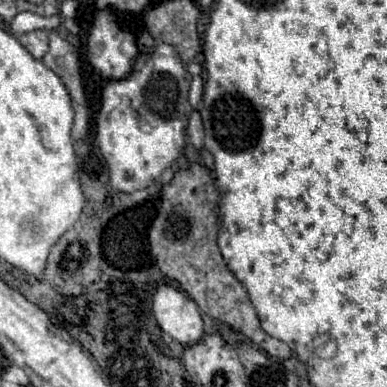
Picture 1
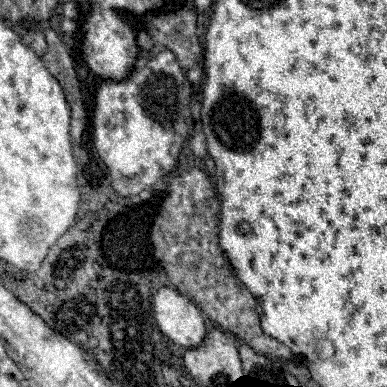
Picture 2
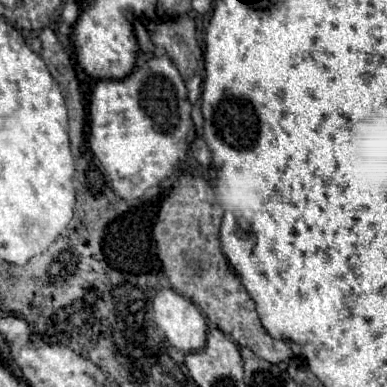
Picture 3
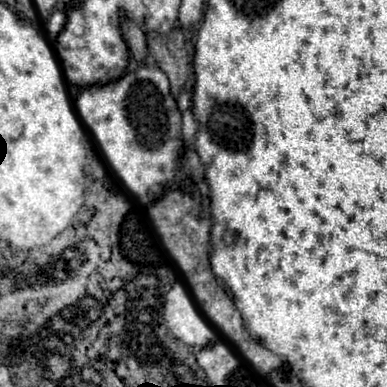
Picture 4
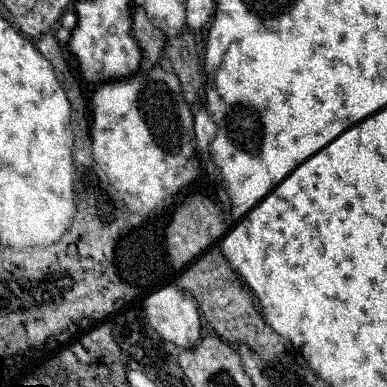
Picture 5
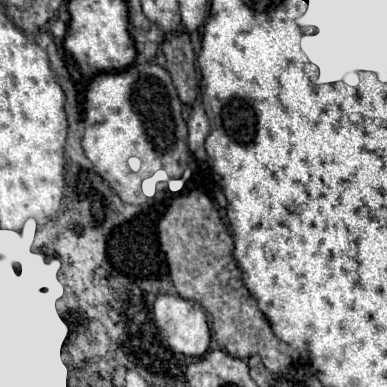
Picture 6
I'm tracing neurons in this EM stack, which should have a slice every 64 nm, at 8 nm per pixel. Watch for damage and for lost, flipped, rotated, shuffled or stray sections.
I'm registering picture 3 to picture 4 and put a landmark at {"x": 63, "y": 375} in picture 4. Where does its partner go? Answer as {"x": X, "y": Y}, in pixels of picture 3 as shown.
{"x": 55, "y": 380}

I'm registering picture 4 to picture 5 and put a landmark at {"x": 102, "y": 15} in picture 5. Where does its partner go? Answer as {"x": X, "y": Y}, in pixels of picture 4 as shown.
{"x": 89, "y": 17}

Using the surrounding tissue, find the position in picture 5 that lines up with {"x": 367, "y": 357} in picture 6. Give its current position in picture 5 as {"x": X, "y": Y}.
{"x": 361, "y": 349}

